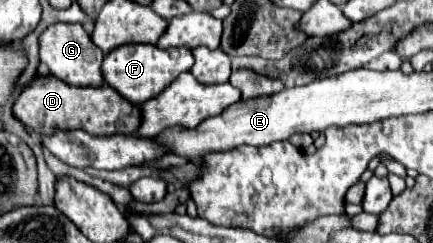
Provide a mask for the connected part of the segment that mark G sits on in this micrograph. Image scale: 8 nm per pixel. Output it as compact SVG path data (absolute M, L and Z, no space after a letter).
M54 23L50 25L38 39L38 53L40 53L40 61L50 69L50 73L58 79L62 79L64 83L72 83L72 85L86 85L86 87L98 87L102 85L102 59L104 53L92 43L90 35L82 29L80 23Z

